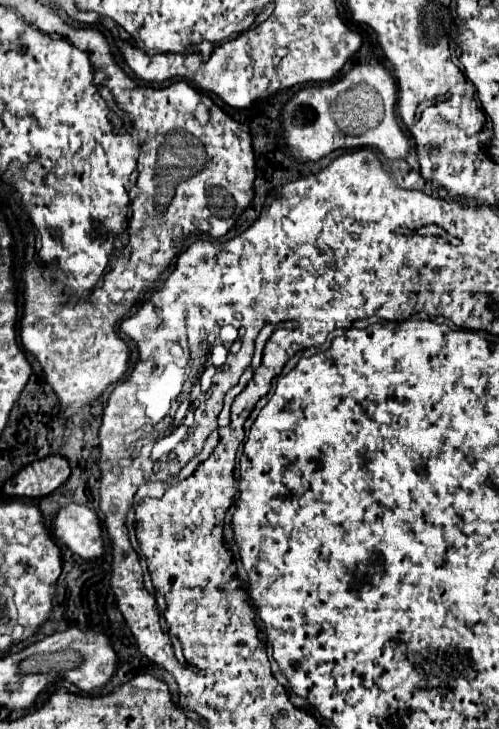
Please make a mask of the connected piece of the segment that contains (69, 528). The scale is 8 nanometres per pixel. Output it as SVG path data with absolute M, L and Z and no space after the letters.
M81 504L63 506L53 518L53 536L81 558L103 554L103 532L97 514Z

